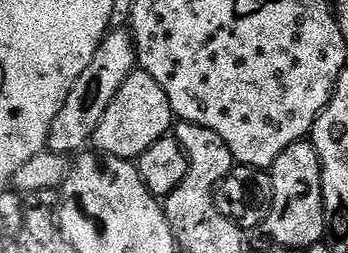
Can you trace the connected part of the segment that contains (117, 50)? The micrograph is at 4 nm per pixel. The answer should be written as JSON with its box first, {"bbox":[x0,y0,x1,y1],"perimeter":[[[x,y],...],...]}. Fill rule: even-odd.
{"bbox":[48,29,137,157],"perimeter":[[[125,29],[110,30],[95,57],[91,57],[91,65],[87,65],[79,81],[75,81],[75,89],[71,89],[63,109],[59,109],[59,117],[51,121],[48,150],[66,157],[84,152],[92,144],[95,129],[99,129],[99,121],[103,121],[103,113],[107,113],[107,105],[115,101],[115,93],[123,89],[123,81],[127,81],[136,67],[137,46],[133,44],[132,34]]]}

